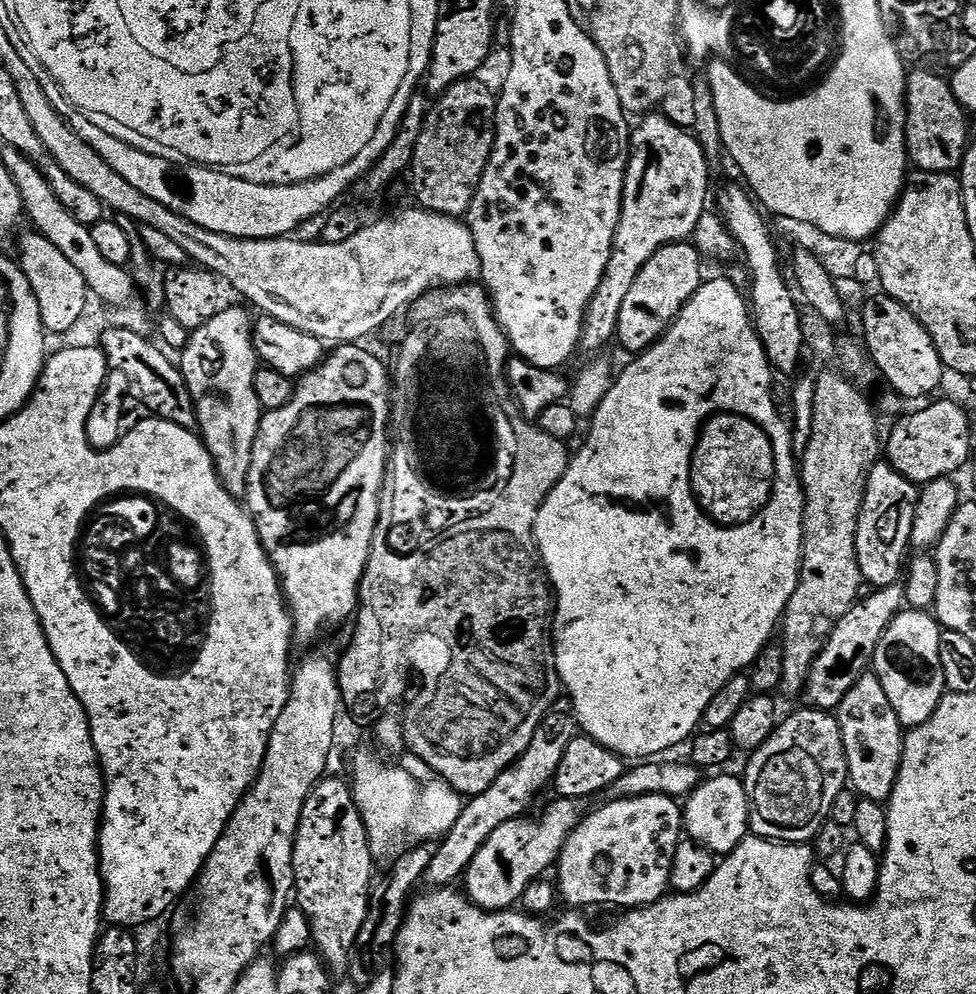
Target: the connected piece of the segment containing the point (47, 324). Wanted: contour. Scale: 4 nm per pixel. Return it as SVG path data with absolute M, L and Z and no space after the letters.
M28 230L28 233L23 236L24 233L18 240L18 248L20 244L18 263L34 290L34 298L40 307L45 333L71 333L78 318L90 308L88 304L90 293L86 278L78 274L77 268L69 262L66 254L62 254L62 250L58 250L58 246L54 246L54 242L50 242L35 230Z

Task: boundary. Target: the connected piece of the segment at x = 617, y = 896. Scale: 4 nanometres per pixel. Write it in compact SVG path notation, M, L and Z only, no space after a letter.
M670 796L609 799L607 803L589 811L566 842L554 868L559 899L573 904L576 910L592 908L595 904L613 904L619 910L647 908L649 904L663 900L670 892L670 870L684 827L681 805Z

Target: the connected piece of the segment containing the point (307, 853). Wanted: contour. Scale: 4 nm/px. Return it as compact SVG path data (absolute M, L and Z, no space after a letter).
M331 776L325 777L308 795L296 831L292 865L295 872L294 898L296 906L307 916L311 943L313 947L316 946L315 951L328 970L335 977L343 977L348 970L349 954L352 953L358 933L365 924L369 898L374 886L372 874L376 867L365 823L362 822L361 812L353 800L351 785L345 779L342 781Z

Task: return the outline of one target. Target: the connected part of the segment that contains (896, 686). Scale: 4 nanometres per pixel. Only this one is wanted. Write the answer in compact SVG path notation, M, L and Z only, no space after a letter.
M901 610L890 622L876 647L874 674L882 682L882 690L886 690L886 698L890 698L890 706L894 706L894 714L898 714L898 722L905 729L911 730L926 723L934 714L934 710L938 710L942 698L946 695L940 653L941 631L940 621L931 611Z

